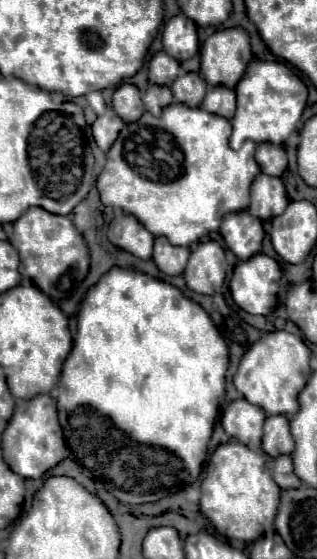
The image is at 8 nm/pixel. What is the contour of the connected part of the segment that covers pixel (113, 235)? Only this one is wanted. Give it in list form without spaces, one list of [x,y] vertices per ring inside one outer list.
[[[118,214],[108,228],[108,240],[134,254],[136,258],[148,260],[152,256],[152,244],[154,244],[154,236],[144,228],[144,224],[140,224],[134,216],[128,214]]]

